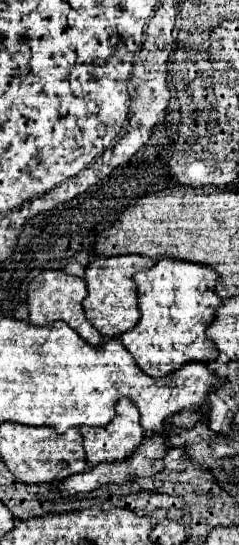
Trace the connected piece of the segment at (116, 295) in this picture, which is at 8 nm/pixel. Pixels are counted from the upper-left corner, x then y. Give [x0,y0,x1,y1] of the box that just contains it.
[82,255,154,337]

